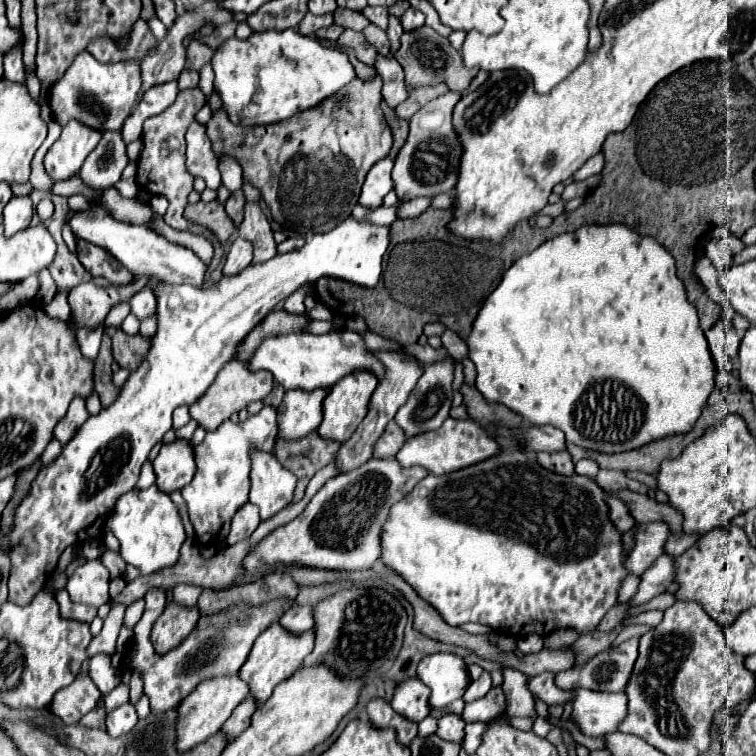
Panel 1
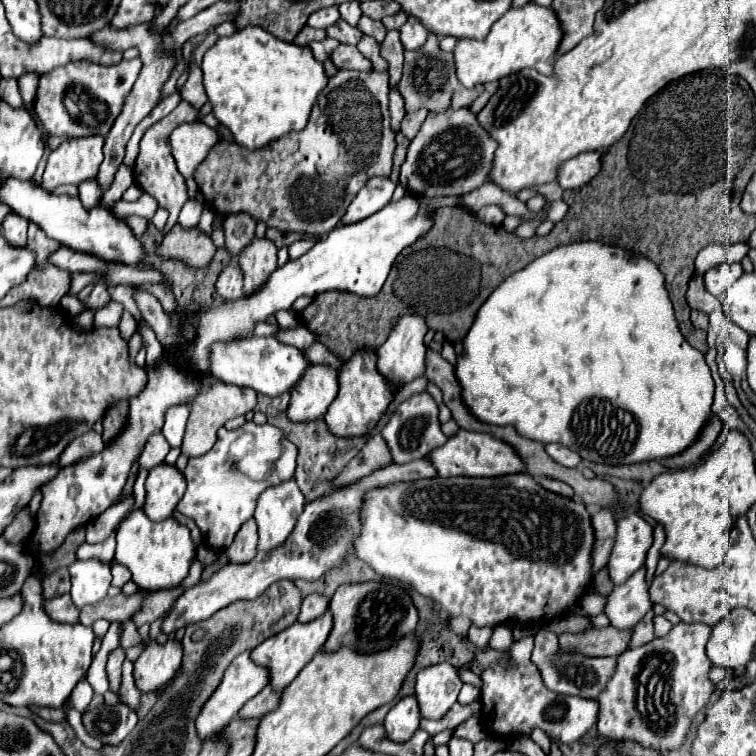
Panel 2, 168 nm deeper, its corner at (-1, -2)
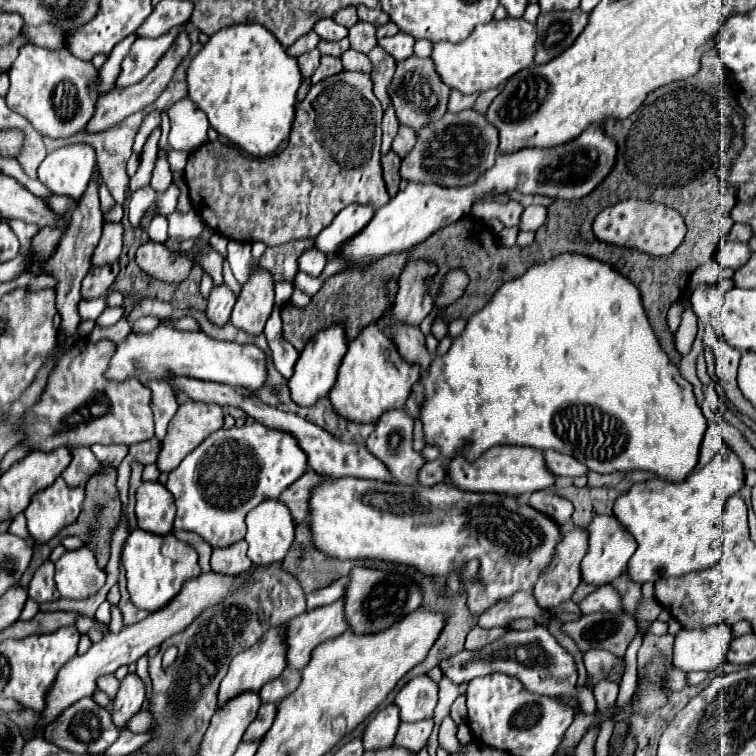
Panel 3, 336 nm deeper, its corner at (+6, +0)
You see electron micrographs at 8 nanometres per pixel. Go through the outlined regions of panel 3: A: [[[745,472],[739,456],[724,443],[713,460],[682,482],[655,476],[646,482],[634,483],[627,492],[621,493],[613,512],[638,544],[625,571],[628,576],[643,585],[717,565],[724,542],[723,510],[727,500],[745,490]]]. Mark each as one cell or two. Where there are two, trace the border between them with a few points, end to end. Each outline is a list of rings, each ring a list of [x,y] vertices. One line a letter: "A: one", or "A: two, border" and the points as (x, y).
A: one

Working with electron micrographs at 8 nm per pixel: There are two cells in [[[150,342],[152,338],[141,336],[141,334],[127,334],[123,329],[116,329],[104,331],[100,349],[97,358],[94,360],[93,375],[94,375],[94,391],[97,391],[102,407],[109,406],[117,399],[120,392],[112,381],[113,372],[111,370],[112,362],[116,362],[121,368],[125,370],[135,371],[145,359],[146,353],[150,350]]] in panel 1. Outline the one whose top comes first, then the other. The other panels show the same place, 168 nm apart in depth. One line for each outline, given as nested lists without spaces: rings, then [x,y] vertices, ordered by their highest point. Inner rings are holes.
[[[123,329],[112,332],[112,353],[114,361],[125,370],[135,371],[150,350],[152,338],[141,334],[127,334]]]
[[[104,331],[97,358],[94,360],[94,391],[97,391],[102,407],[109,406],[117,399],[120,392],[112,381],[111,364],[114,362],[112,353],[112,332]]]

